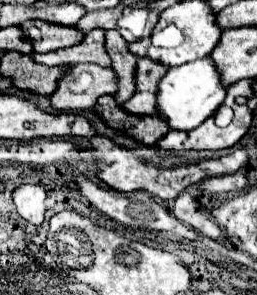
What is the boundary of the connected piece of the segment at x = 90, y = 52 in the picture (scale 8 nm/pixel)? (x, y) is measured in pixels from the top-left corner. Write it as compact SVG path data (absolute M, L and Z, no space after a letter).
M91 30L85 34L85 40L77 46L47 52L47 54L37 54L33 52L31 56L35 62L41 62L45 66L67 66L67 64L79 64L79 62L93 62L99 66L111 66L111 56L107 54L103 46L103 34L107 30Z

